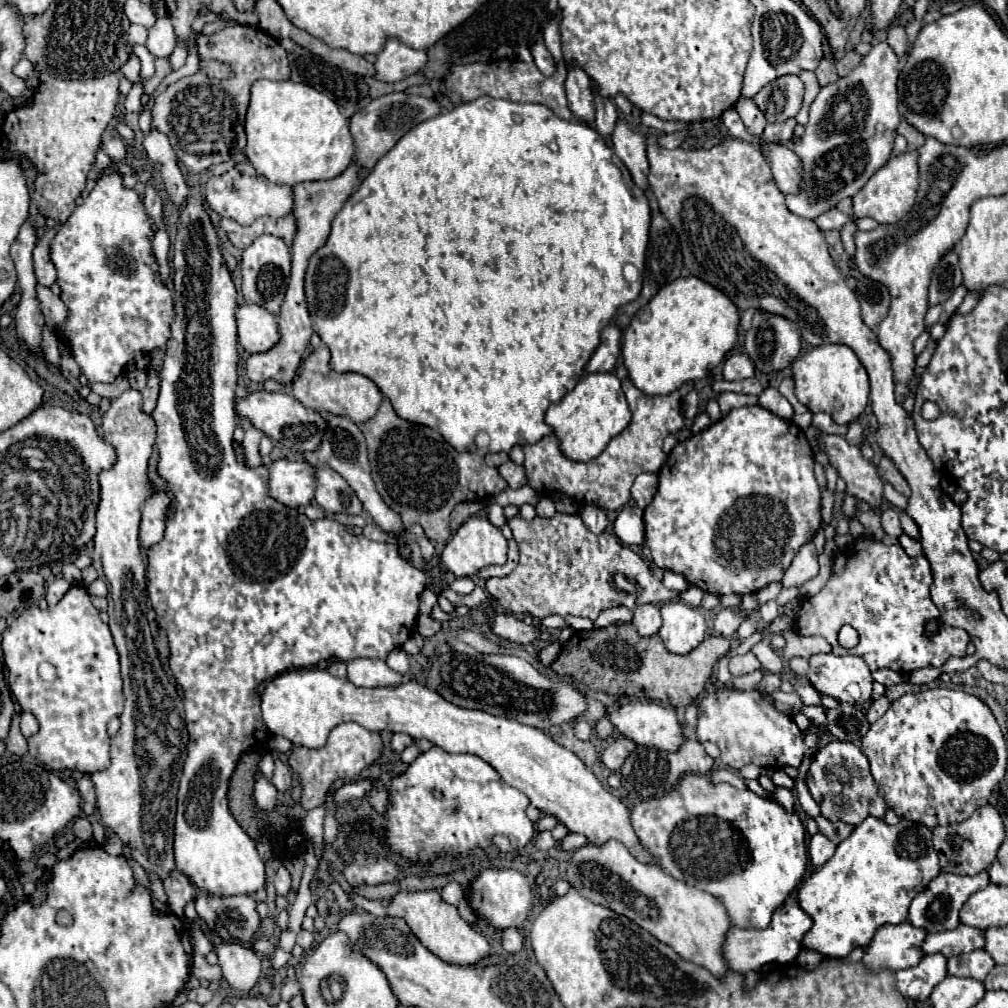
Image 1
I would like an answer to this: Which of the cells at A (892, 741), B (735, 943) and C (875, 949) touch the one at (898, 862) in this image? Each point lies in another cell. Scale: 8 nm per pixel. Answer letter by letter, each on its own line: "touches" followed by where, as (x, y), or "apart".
A: touches (916, 822)
B: touches (808, 916)
C: touches (881, 926)

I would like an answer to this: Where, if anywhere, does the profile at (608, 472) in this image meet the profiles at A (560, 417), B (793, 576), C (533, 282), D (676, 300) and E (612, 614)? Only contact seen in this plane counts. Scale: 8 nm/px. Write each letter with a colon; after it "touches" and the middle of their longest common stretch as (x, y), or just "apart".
A: touches (610, 439)
B: apart
C: touches (538, 440)
D: touches (656, 395)
E: apart

